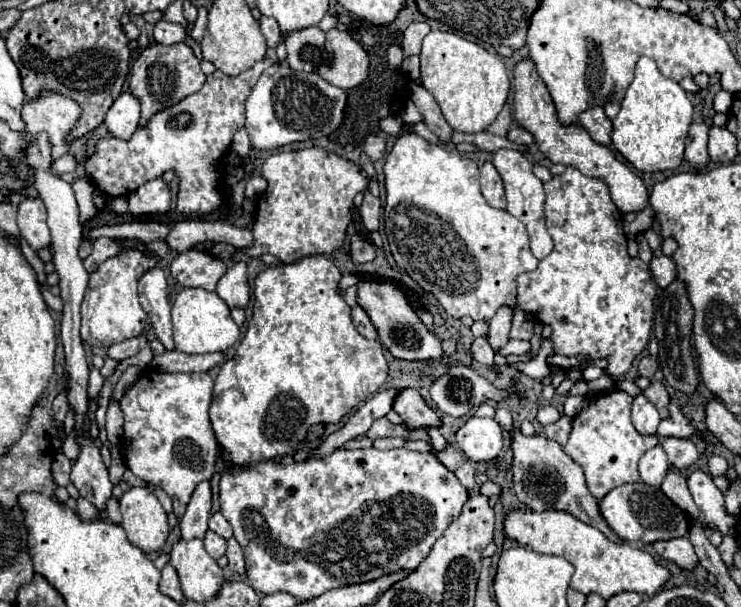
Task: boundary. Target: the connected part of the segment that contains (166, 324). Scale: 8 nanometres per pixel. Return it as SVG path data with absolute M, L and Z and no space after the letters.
M160 267L142 275L138 283L140 305L148 313L154 333L158 341L168 349L174 351L174 337L172 337L172 321L170 321L170 303L166 293L166 275Z

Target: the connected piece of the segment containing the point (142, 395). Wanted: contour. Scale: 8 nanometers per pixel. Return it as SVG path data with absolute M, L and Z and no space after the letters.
M154 369L150 371L150 375L142 375L122 397L124 437L128 441L126 461L128 469L136 477L162 487L174 503L174 515L182 517L196 485L204 479L212 479L216 469L216 437L208 419L214 383L208 373L160 373Z

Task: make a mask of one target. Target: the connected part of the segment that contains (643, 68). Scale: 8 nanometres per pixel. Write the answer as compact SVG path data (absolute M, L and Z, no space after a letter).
M640 57L634 81L622 101L622 109L616 119L612 119L612 143L620 155L642 173L672 171L684 159L684 143L690 123L692 103L686 91L676 81L664 77L652 59Z

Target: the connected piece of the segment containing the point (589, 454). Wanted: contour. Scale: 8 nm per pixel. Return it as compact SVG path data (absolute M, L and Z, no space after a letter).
M612 391L608 395L596 397L590 407L576 415L574 427L568 443L564 445L566 455L570 455L582 469L588 481L588 489L596 499L606 497L608 491L624 483L640 481L638 459L660 443L656 435L642 435L630 421L632 397L624 391Z

